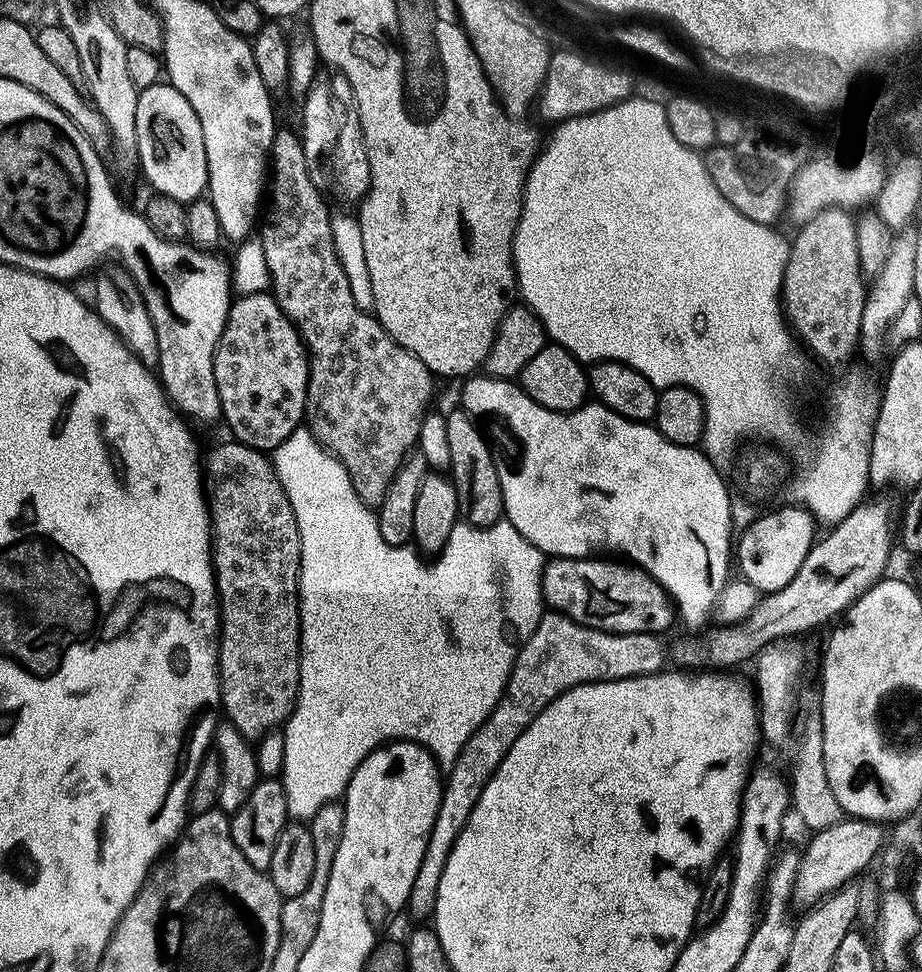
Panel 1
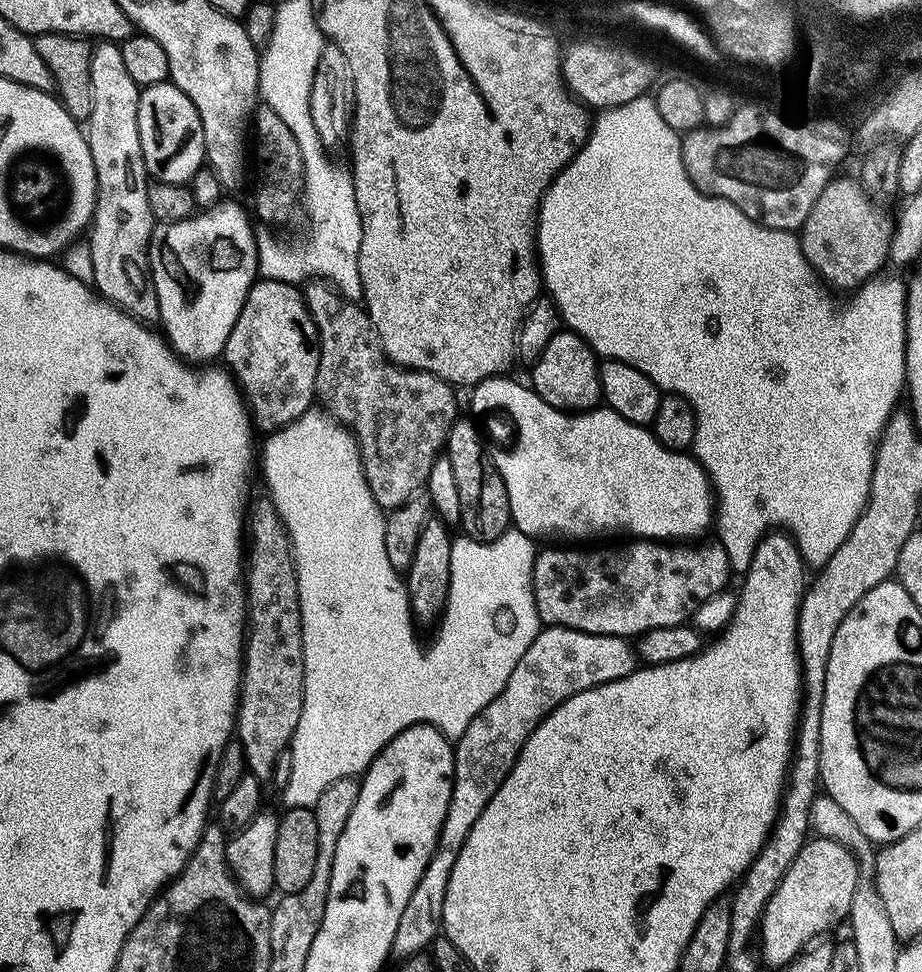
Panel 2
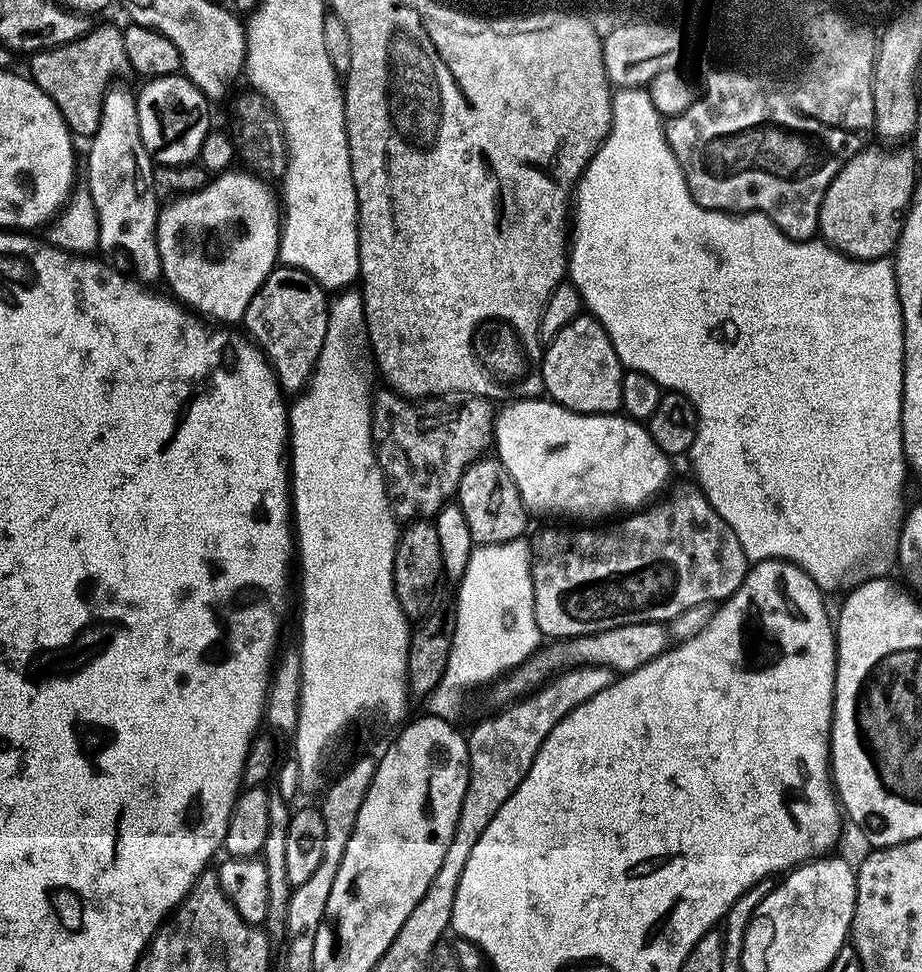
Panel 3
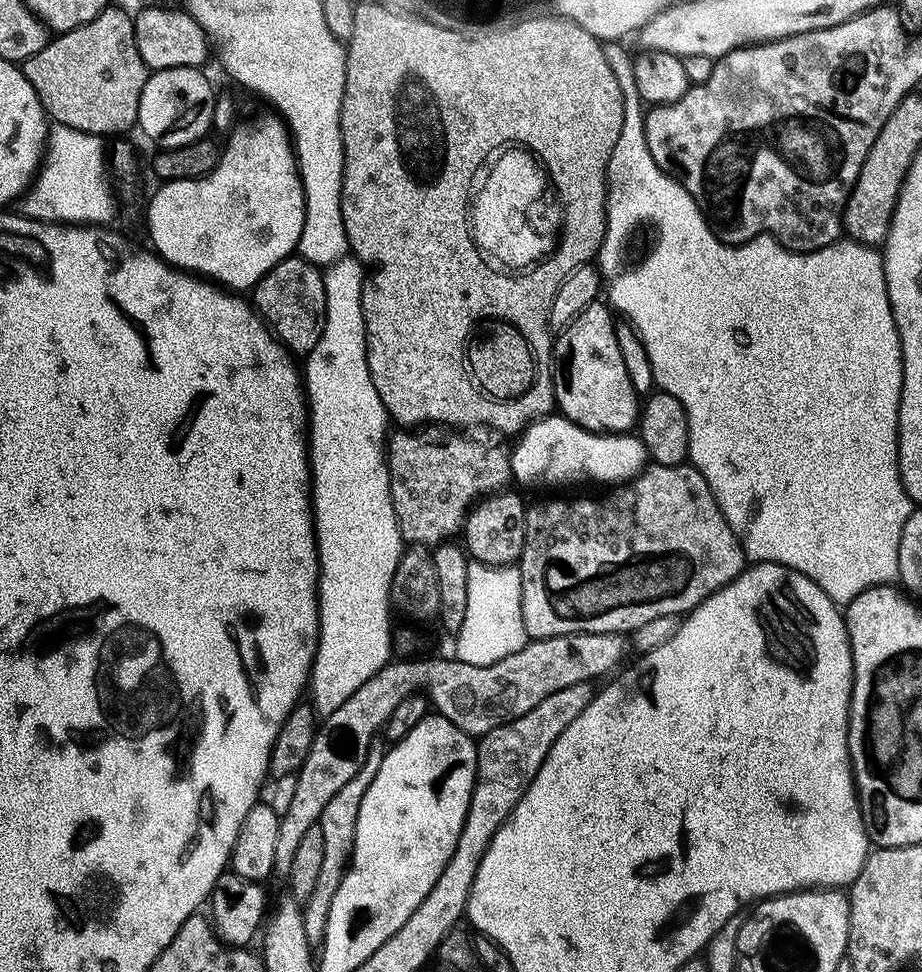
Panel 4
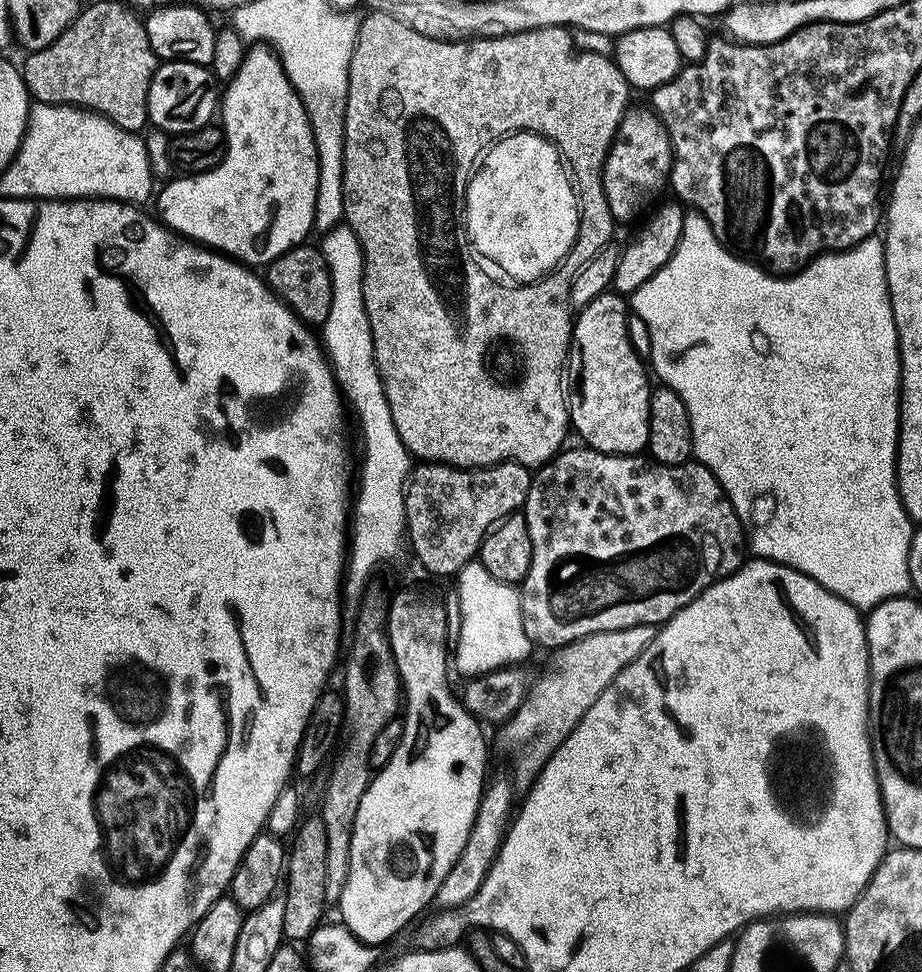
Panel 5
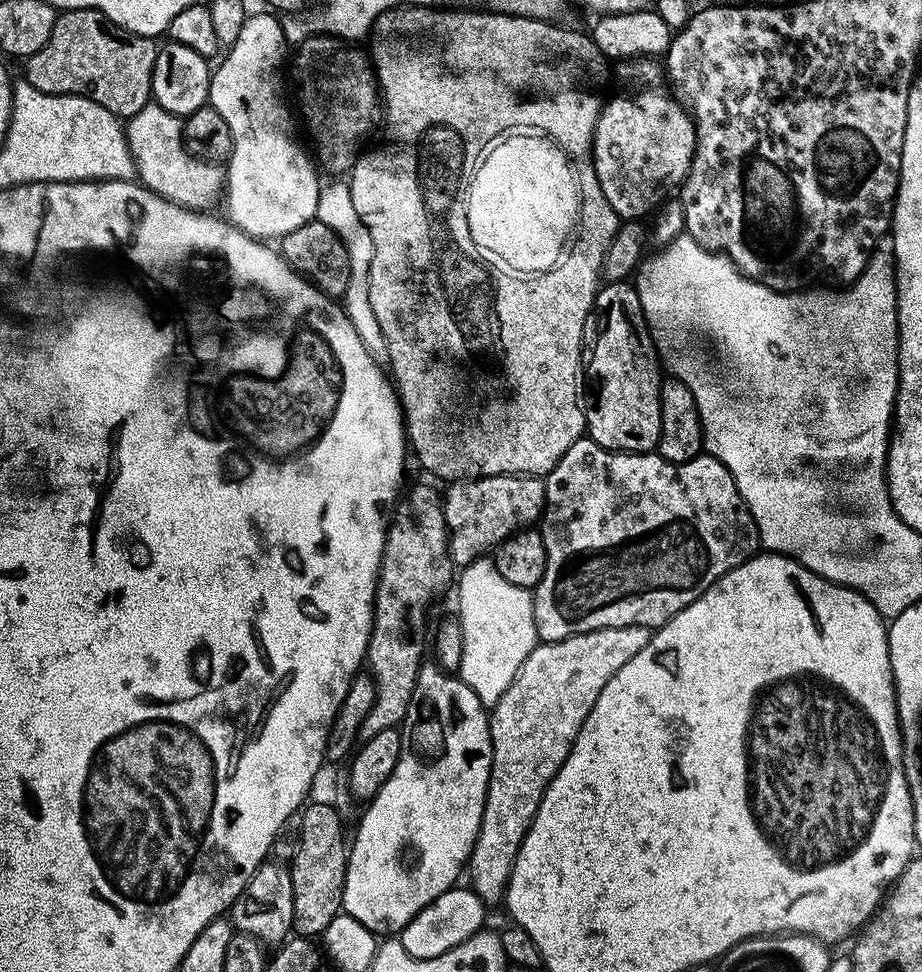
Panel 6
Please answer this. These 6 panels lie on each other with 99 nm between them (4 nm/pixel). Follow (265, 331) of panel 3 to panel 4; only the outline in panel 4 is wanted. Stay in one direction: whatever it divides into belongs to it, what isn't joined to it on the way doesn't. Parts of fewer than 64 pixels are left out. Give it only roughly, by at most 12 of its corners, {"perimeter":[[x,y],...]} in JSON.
{"perimeter":[[299,254],[256,283],[250,300],[289,352],[326,330],[323,271]]}

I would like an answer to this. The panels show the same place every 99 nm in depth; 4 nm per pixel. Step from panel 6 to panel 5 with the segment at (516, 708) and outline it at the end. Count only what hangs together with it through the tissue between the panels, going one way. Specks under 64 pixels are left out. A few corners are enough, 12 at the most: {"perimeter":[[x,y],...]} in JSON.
{"perimeter":[[655,624],[583,636],[555,649],[502,724],[510,779],[532,787],[544,763]]}

